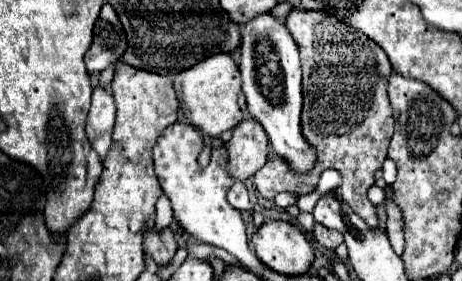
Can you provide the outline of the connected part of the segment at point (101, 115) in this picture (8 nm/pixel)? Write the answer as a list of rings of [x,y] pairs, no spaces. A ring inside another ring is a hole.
[[[97,85],[93,89],[91,99],[91,111],[87,117],[87,137],[91,145],[95,145],[95,151],[103,159],[107,151],[111,149],[111,133],[115,123],[115,99],[113,93],[105,87]]]

